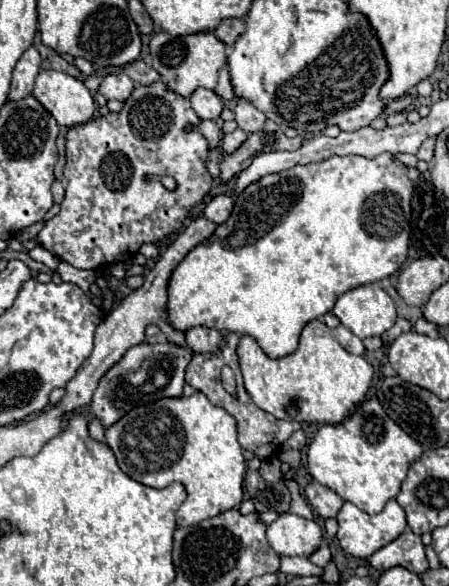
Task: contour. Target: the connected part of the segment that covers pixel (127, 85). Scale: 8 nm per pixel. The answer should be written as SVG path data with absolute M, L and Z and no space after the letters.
M112 73L112 75L106 75L100 83L100 89L98 89L106 99L118 99L118 101L126 101L132 91L134 91L134 81L124 75L124 73Z

